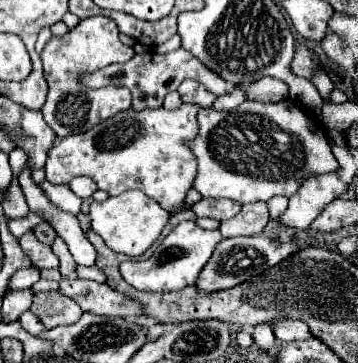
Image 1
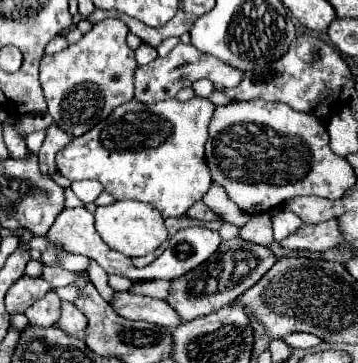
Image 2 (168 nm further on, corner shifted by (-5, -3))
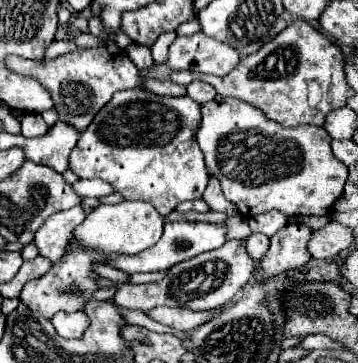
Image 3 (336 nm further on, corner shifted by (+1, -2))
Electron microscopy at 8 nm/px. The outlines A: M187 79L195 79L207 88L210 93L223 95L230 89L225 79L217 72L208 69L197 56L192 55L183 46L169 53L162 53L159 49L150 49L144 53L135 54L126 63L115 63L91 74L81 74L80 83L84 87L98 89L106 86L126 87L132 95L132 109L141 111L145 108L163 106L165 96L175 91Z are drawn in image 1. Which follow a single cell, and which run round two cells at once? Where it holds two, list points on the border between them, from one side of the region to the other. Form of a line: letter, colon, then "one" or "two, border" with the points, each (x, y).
A: one

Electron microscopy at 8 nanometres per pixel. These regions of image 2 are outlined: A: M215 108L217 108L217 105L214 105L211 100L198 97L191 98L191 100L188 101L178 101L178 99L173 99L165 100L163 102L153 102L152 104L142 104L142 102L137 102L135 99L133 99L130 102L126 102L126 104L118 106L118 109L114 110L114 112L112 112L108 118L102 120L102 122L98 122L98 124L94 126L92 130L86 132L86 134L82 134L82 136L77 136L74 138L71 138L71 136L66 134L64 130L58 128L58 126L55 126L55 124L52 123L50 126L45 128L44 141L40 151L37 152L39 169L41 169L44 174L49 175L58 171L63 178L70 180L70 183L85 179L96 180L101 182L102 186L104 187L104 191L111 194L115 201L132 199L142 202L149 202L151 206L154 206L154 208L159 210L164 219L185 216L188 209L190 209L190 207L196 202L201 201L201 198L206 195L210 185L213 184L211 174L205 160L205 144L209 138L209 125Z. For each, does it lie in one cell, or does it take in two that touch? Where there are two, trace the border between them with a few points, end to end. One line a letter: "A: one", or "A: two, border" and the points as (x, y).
A: two, border (71, 138), (55, 154), (54, 163), (57, 170)

